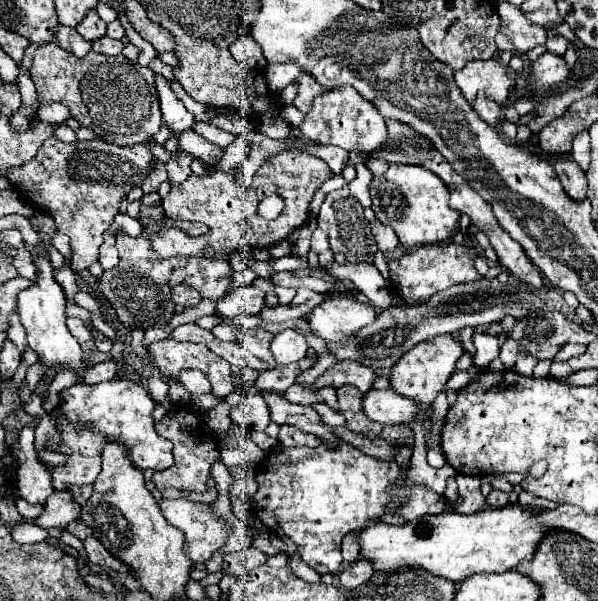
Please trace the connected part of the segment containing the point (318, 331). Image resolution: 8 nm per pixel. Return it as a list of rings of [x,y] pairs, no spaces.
[[[339,295],[319,303],[307,315],[307,321],[315,335],[331,341],[337,335],[353,335],[361,327],[373,323],[375,315],[373,307],[367,307],[349,295]]]

